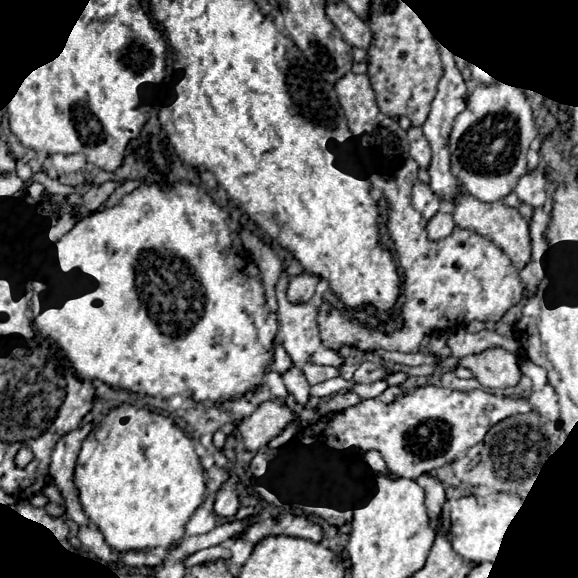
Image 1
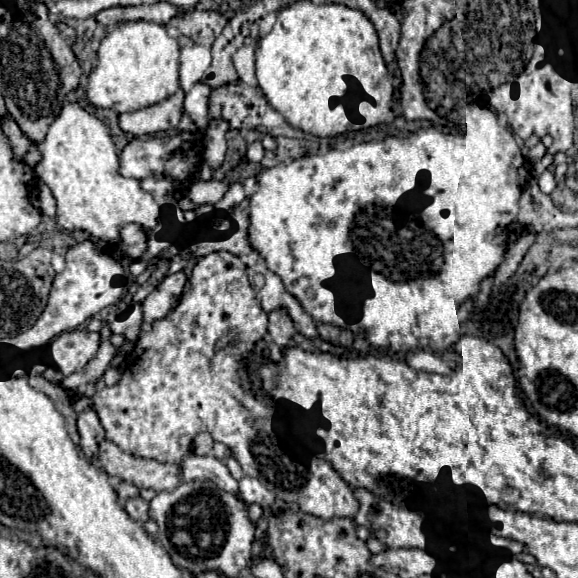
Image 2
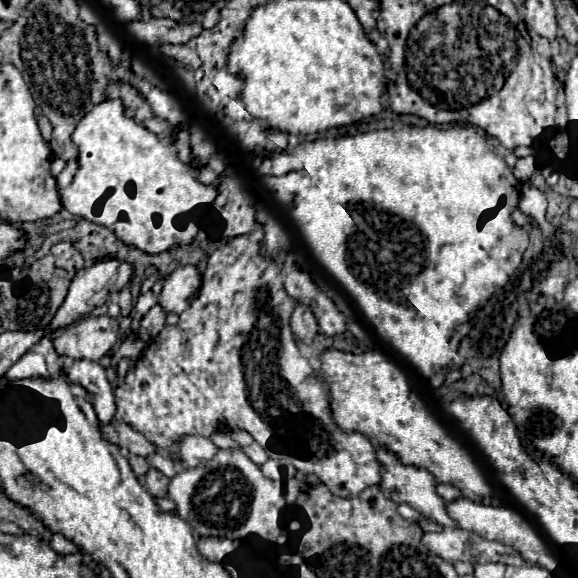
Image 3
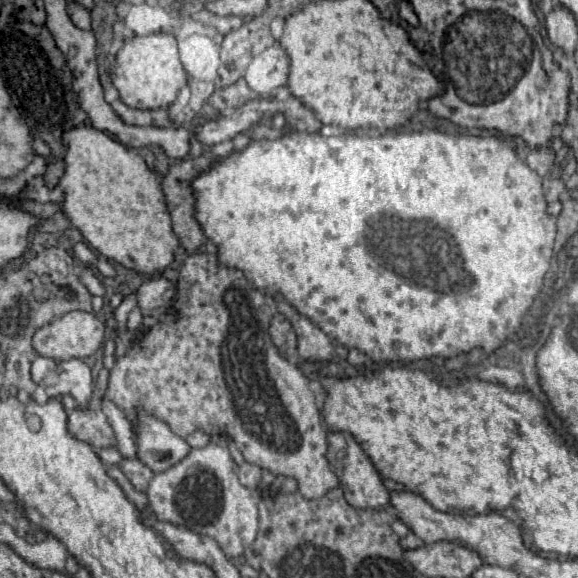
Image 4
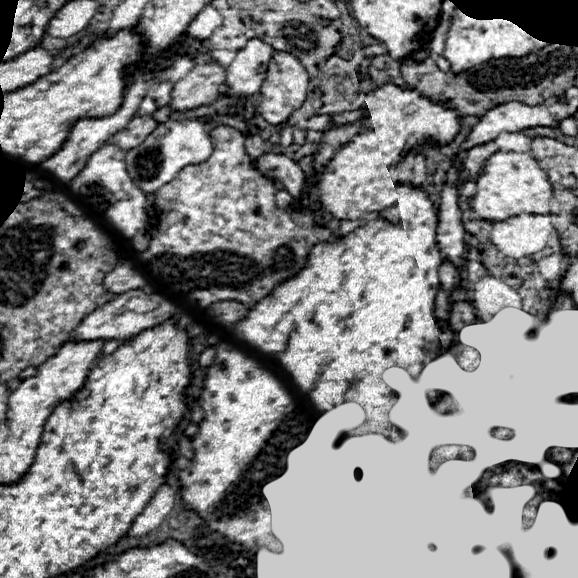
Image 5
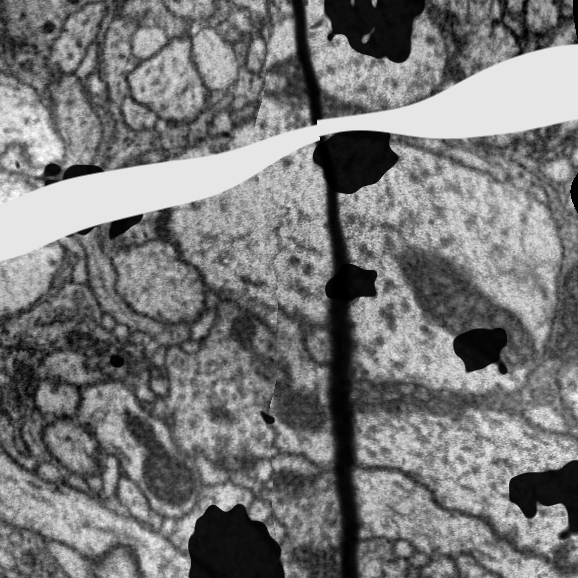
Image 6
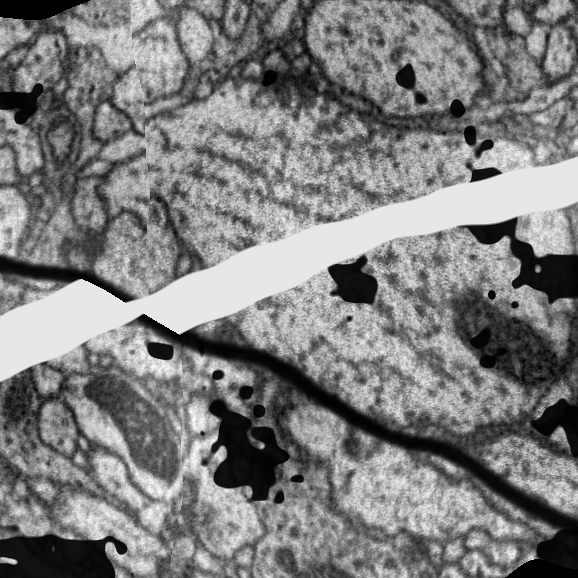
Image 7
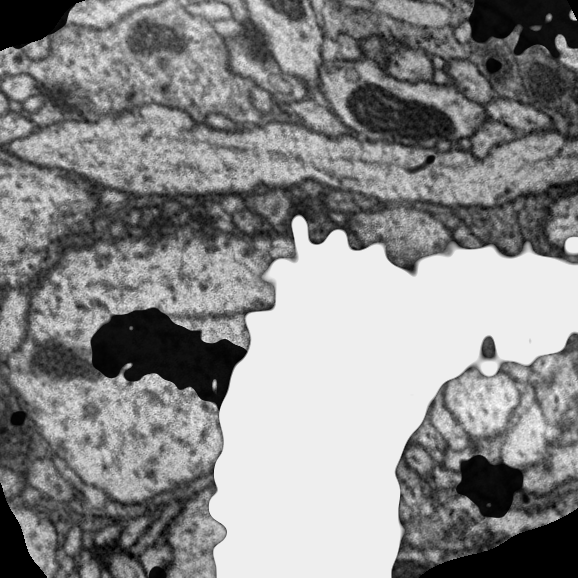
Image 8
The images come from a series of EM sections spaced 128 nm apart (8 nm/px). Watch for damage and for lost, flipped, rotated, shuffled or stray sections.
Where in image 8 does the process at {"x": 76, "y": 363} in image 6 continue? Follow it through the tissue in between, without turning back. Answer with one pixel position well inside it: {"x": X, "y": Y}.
{"x": 492, "y": 133}

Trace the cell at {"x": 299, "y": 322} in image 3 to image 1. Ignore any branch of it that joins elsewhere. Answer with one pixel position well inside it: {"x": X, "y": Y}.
{"x": 301, "y": 287}

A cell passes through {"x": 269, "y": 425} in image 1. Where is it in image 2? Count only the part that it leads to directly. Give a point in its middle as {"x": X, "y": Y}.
{"x": 201, "y": 193}

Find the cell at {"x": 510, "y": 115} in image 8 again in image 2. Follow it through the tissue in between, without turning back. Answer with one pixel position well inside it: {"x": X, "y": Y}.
{"x": 90, "y": 427}

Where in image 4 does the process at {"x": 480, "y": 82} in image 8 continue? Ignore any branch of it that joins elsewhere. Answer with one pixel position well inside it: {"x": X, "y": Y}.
{"x": 89, "y": 425}

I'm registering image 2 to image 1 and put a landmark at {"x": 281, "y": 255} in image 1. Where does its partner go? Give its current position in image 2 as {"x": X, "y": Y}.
{"x": 315, "y": 328}

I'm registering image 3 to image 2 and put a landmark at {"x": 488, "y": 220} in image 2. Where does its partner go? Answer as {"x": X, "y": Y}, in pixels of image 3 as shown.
{"x": 468, "y": 235}

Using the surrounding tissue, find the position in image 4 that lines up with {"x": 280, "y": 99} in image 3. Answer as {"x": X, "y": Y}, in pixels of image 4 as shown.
{"x": 311, "y": 90}

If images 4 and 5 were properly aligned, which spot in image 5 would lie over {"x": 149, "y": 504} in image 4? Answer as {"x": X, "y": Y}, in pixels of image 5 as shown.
{"x": 98, "y": 142}

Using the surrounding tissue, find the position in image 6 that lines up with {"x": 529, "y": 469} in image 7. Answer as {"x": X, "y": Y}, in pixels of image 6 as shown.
{"x": 525, "y": 454}

